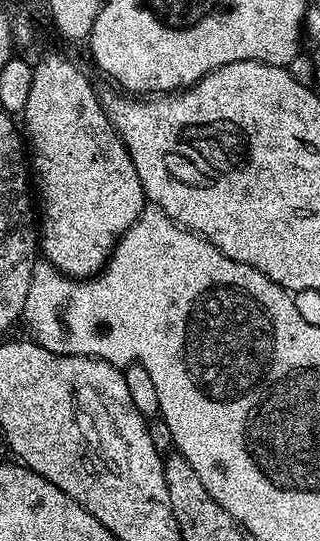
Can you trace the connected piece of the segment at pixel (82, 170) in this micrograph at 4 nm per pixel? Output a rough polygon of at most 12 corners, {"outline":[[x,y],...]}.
{"outline":[[36,61],[39,248],[88,278],[147,206],[85,72]]}

